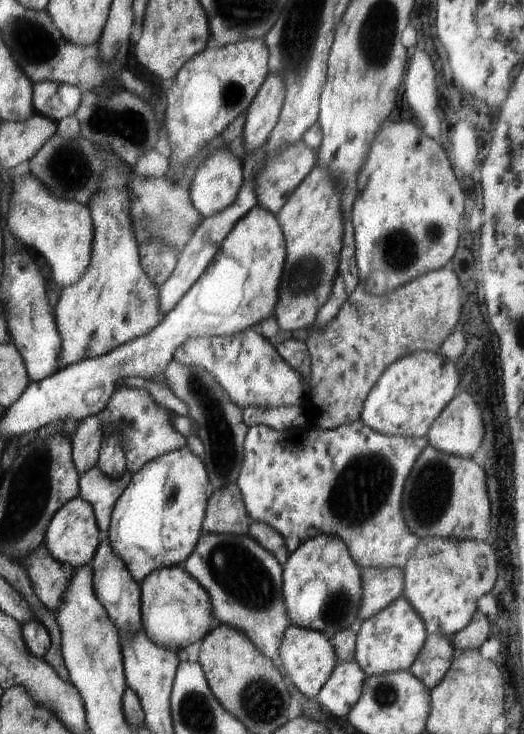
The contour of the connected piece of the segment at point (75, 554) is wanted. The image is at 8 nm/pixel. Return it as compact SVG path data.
M78 496L56 511L46 529L42 546L58 562L78 568L91 564L102 537L92 505Z

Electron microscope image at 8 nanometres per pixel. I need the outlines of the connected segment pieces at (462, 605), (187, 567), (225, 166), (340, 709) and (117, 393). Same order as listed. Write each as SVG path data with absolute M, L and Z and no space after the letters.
M424 537L404 565L403 596L421 616L428 635L452 638L474 616L480 596L490 593L498 578L498 560L488 541Z
M202 532L192 554L183 562L184 570L196 579L202 588L208 592L213 616L221 623L241 630L254 646L263 652L272 662L279 660L279 646L289 625L289 616L283 596L283 568L276 557L264 550L260 543L248 535L233 535L230 533Z
M217 148L212 156L205 157L203 163L197 168L197 173L190 182L189 195L194 208L203 217L222 212L234 204L238 191L243 184L243 169L240 156L230 148Z
M338 660L326 684L317 694L319 704L338 718L347 716L360 698L365 678L365 672L355 660Z
M116 388L106 408L97 415L104 431L112 431L124 443L127 470L138 472L144 464L157 456L186 446L187 440L172 426L168 410L160 408L146 389Z

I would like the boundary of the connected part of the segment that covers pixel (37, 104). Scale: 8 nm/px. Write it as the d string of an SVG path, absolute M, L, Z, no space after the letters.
M54 81L33 83L33 110L58 123L67 116L75 114L83 92L74 85Z

